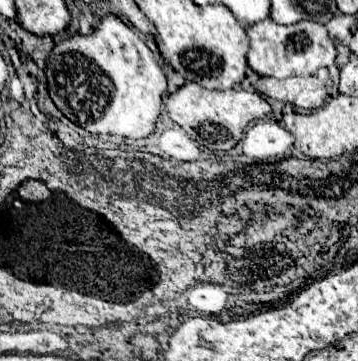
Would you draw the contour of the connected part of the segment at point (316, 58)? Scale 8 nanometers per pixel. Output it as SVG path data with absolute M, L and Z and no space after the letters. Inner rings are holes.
M265 18L247 28L251 48L247 52L247 64L261 76L291 78L291 76L311 76L321 66L331 66L335 62L335 44L327 36L327 28L319 22L297 22L283 26Z

